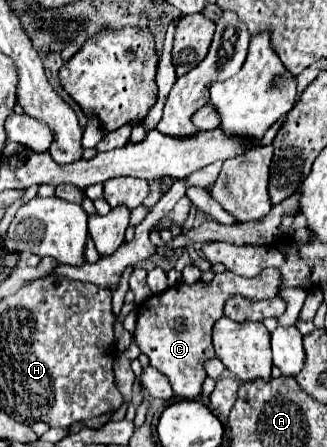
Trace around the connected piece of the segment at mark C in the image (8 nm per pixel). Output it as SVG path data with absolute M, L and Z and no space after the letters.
M266 268L258 276L244 278L226 270L216 274L212 282L198 280L194 284L178 282L172 288L154 294L138 308L138 322L134 330L136 344L150 358L150 366L158 368L174 390L174 396L196 400L202 394L202 384L206 380L204 362L216 358L212 346L212 326L224 314L224 302L228 296L242 294L250 300L262 300L276 294L278 270Z

